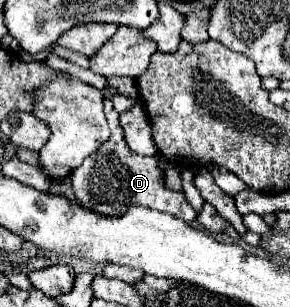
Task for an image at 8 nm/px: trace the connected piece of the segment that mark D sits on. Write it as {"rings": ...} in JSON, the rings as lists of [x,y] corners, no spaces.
{"rings":[[[105,98],[105,116],[111,128],[111,138],[97,152],[93,152],[93,156],[85,158],[83,164],[71,174],[73,192],[79,204],[83,204],[85,208],[93,208],[95,212],[105,216],[121,216],[127,212],[129,206],[145,206],[159,212],[167,212],[183,222],[191,222],[193,220],[191,204],[181,202],[177,206],[177,198],[183,198],[183,194],[169,192],[165,188],[165,184],[161,182],[161,170],[157,168],[157,160],[147,156],[137,156],[125,144],[125,136],[119,124],[119,114],[109,98]]]}

